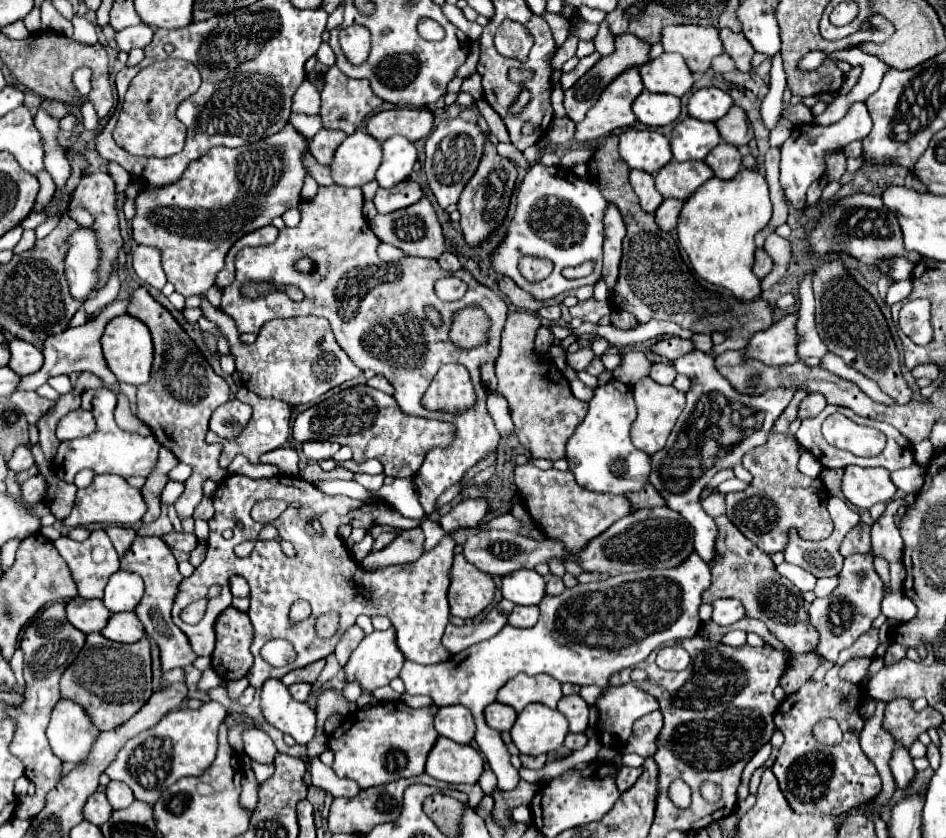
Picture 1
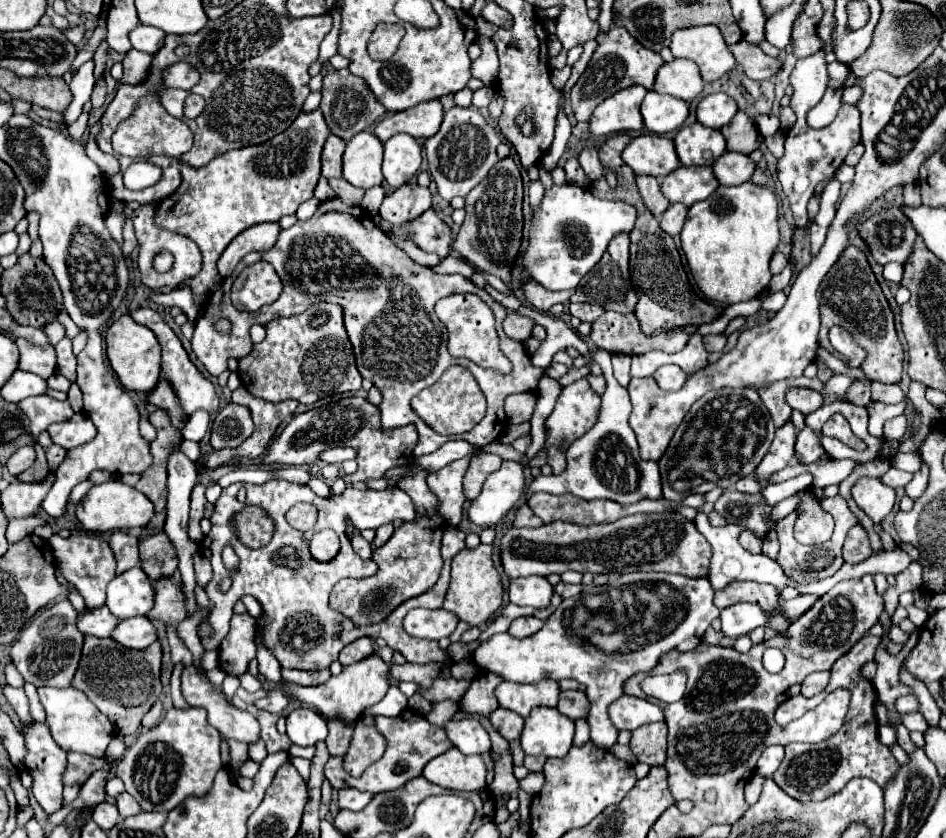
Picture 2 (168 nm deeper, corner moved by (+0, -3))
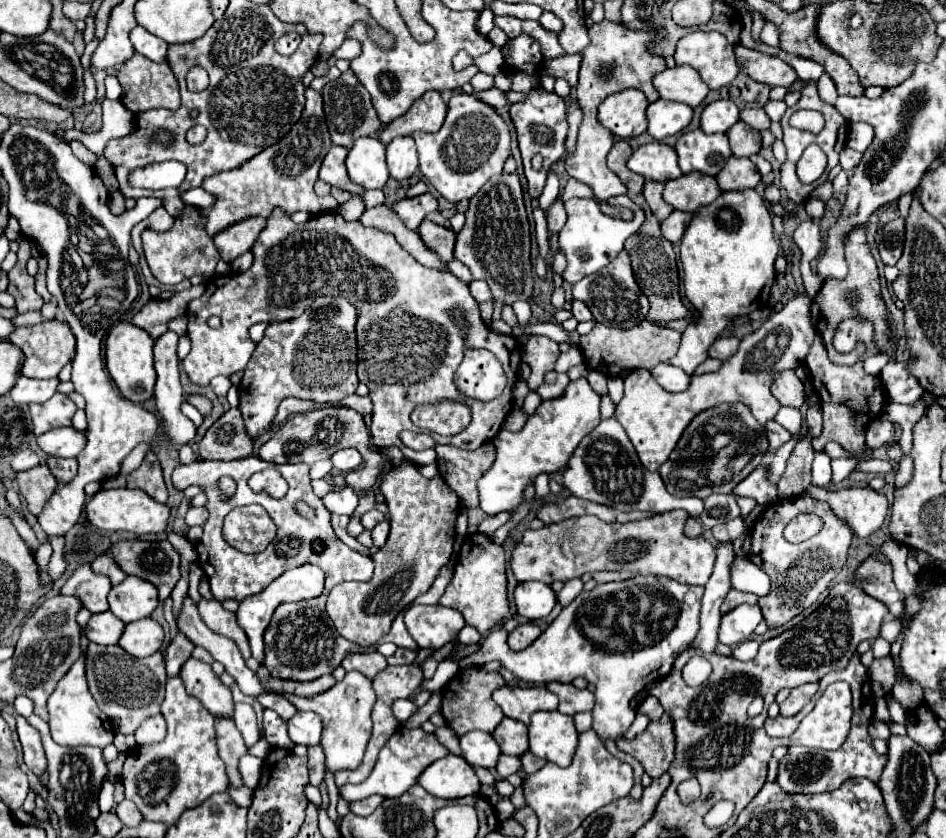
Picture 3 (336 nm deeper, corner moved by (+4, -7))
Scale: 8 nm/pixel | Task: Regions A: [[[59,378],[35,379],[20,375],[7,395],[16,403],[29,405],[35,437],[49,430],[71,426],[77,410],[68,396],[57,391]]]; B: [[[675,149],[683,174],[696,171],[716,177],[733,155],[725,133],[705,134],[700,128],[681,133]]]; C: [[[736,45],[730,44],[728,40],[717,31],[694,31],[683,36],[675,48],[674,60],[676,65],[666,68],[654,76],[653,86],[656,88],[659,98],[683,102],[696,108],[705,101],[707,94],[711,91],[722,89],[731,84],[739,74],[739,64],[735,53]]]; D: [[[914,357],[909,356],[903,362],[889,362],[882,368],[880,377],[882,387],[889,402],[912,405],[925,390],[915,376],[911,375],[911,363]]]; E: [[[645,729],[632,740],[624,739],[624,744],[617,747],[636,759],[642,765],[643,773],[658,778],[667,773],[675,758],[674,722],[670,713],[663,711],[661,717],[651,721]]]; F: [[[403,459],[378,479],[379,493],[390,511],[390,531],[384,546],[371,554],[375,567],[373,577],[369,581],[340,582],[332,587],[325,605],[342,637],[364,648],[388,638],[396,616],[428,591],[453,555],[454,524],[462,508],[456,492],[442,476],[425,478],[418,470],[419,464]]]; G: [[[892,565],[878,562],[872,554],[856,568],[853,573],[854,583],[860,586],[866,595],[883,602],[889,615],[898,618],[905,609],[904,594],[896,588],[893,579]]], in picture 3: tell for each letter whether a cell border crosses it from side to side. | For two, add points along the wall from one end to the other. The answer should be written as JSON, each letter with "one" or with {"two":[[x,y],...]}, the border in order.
{"A":{"two":[[56,390],[48,399],[42,402],[32,402],[29,405]]},"B":"one","C":{"two":[[676,65],[689,65],[711,90]]},"D":"one","E":"one","F":"one","G":"one"}

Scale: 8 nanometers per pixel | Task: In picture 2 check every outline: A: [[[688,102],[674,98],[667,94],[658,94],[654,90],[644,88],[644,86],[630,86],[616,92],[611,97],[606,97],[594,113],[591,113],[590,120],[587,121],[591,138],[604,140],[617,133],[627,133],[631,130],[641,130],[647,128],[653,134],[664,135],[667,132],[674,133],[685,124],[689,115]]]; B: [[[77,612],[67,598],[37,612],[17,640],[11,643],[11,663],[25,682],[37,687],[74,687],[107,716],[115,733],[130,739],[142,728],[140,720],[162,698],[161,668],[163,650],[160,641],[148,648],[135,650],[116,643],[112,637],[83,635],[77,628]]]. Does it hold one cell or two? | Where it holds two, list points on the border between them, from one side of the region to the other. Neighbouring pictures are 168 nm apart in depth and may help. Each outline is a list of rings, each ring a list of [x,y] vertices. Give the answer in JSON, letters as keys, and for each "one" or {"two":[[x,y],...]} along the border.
{"A":{"two":[[649,90],[640,104],[640,114],[644,126]]},"B":{"two":[[85,635],[82,641],[80,658],[70,682],[71,686]]}}

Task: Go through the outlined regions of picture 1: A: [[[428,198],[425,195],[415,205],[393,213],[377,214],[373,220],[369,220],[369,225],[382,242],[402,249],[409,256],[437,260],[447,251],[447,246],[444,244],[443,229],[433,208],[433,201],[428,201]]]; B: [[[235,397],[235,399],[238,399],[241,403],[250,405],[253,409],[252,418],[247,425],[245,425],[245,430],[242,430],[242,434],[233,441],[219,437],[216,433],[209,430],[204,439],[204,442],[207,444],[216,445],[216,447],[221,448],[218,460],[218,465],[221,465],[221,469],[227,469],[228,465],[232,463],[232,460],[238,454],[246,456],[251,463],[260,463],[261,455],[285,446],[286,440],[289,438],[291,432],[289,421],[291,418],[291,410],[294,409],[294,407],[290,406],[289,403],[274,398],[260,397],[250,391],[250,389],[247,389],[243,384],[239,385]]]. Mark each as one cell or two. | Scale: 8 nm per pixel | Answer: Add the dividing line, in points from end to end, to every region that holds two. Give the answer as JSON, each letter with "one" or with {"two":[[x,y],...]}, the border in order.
{"A":"one","B":"one"}

